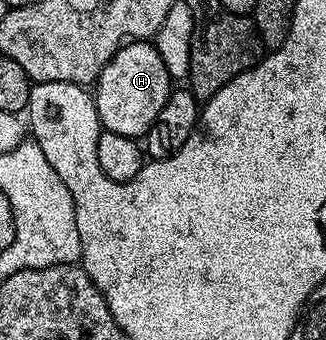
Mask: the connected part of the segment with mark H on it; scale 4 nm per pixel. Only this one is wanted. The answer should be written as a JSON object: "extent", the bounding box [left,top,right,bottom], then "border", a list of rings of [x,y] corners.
{"extent":[95,41,170,140],"border":[[[149,41],[126,43],[115,53],[115,57],[111,57],[111,61],[107,61],[95,84],[97,112],[102,128],[140,140],[151,129],[155,117],[159,117],[159,109],[163,109],[170,90],[167,65],[163,65],[163,57],[159,57],[156,46]]]}

